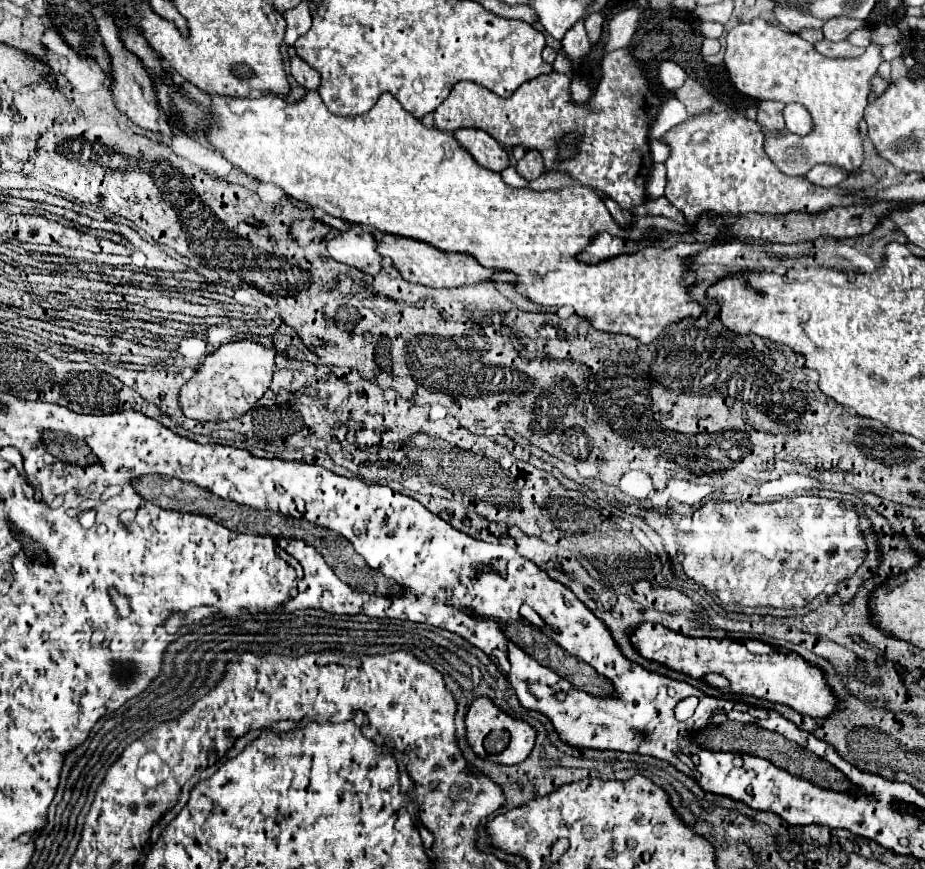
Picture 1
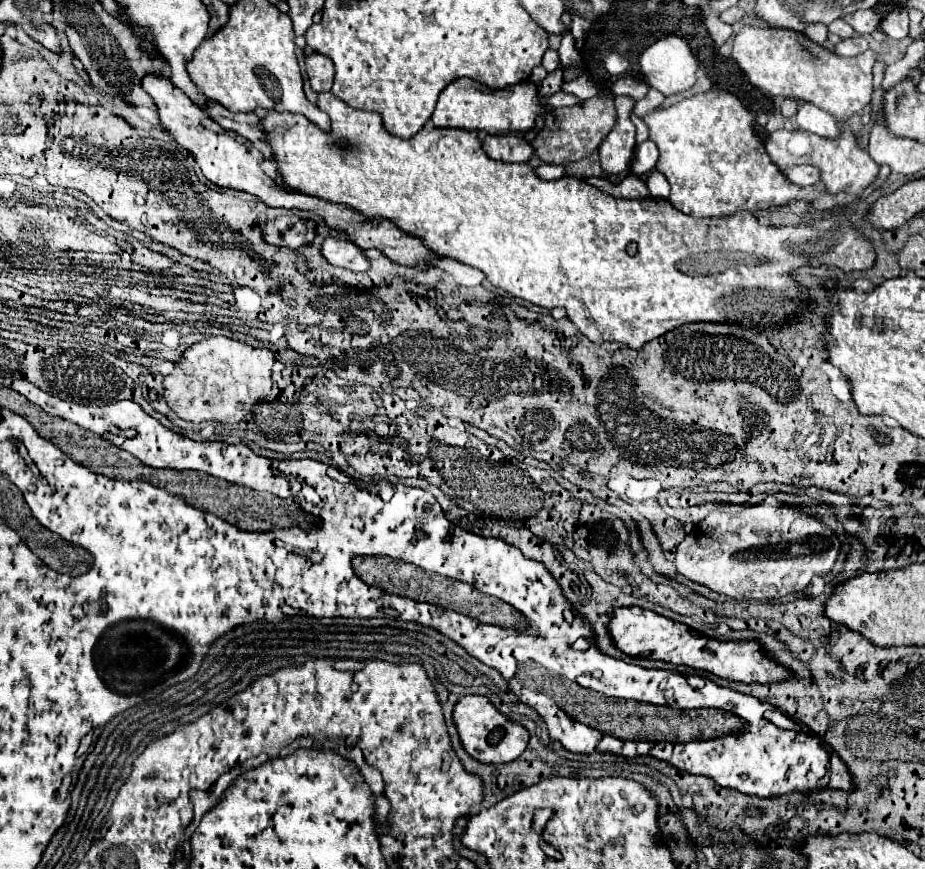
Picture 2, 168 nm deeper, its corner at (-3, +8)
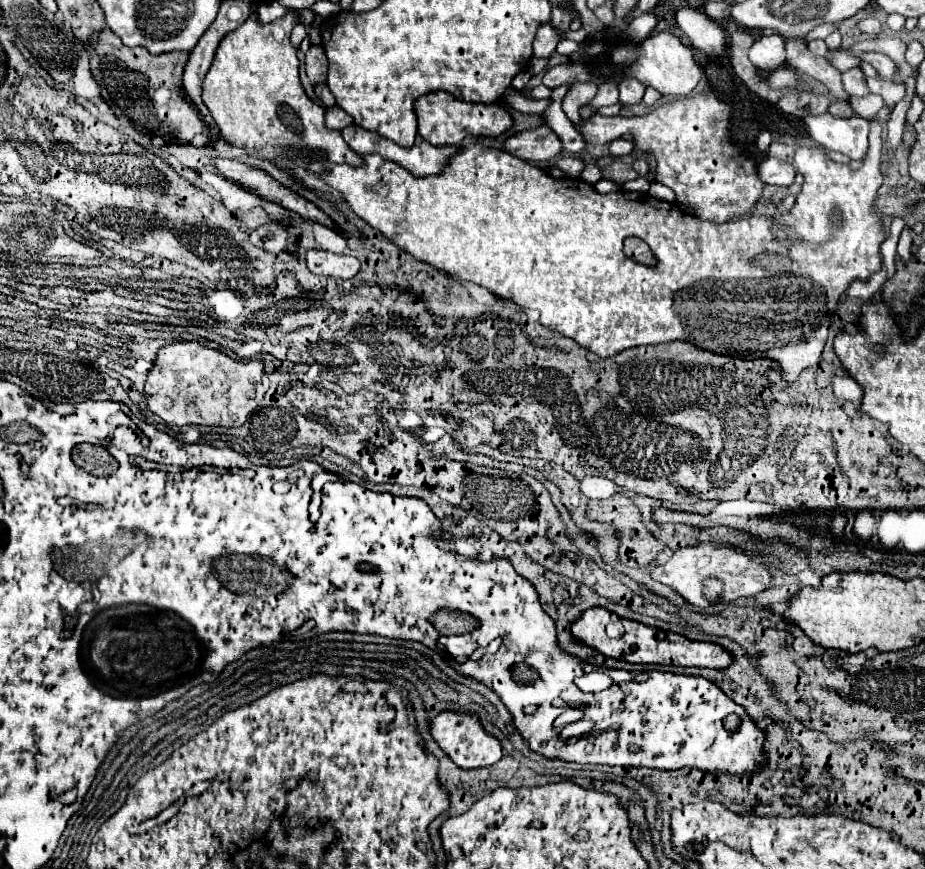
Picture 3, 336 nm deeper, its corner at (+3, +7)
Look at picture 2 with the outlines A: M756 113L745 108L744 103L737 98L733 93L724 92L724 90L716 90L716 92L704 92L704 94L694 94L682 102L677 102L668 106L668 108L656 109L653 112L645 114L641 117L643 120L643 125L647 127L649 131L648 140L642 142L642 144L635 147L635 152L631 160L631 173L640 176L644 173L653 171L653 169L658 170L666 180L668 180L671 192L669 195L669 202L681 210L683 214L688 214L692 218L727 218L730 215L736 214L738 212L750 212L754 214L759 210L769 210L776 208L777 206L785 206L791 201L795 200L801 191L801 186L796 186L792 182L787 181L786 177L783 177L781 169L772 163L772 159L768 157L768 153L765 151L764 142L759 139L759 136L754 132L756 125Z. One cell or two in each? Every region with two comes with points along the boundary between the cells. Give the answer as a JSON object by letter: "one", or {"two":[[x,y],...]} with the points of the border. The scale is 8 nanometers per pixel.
{"A":{"two":[[649,138],[656,146],[658,152],[655,168]]}}

